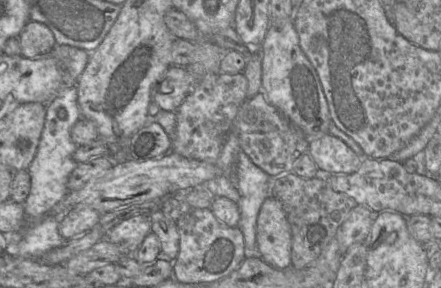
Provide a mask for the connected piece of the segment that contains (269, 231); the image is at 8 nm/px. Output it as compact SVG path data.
M268 196L257 217L256 243L259 256L277 269L291 265L291 228L282 204Z

